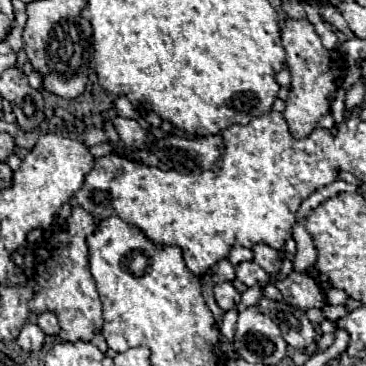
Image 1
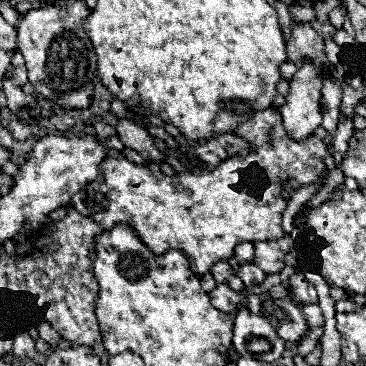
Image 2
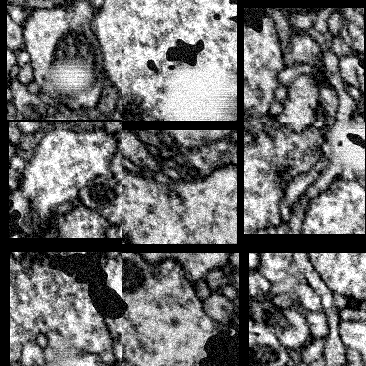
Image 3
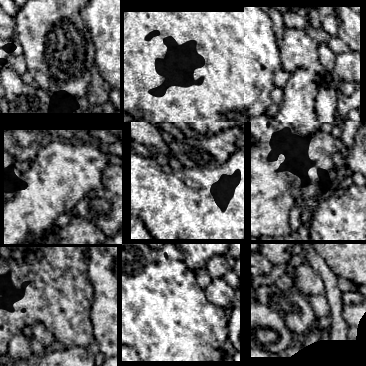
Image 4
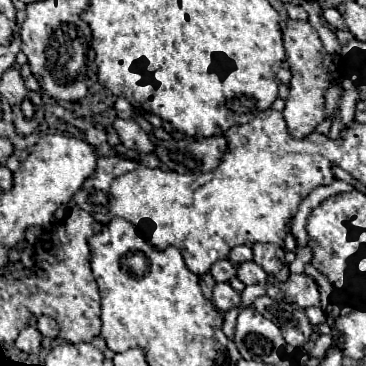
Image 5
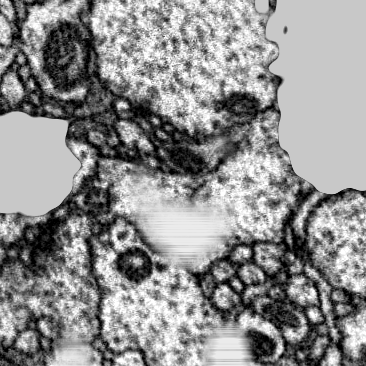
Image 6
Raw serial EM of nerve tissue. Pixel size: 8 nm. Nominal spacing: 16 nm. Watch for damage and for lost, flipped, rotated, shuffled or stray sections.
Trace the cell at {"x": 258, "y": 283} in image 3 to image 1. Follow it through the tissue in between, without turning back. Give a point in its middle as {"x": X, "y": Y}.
{"x": 251, "y": 273}

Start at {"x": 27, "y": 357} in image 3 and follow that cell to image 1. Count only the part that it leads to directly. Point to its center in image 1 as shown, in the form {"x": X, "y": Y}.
{"x": 31, "y": 338}

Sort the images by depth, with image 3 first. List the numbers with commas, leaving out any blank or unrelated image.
3, 2, 4, 6, 5, 1

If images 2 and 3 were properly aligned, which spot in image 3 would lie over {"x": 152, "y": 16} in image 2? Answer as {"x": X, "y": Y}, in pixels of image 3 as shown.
{"x": 144, "y": 14}

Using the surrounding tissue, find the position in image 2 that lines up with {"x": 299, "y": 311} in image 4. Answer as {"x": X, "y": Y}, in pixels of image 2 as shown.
{"x": 292, "y": 320}

